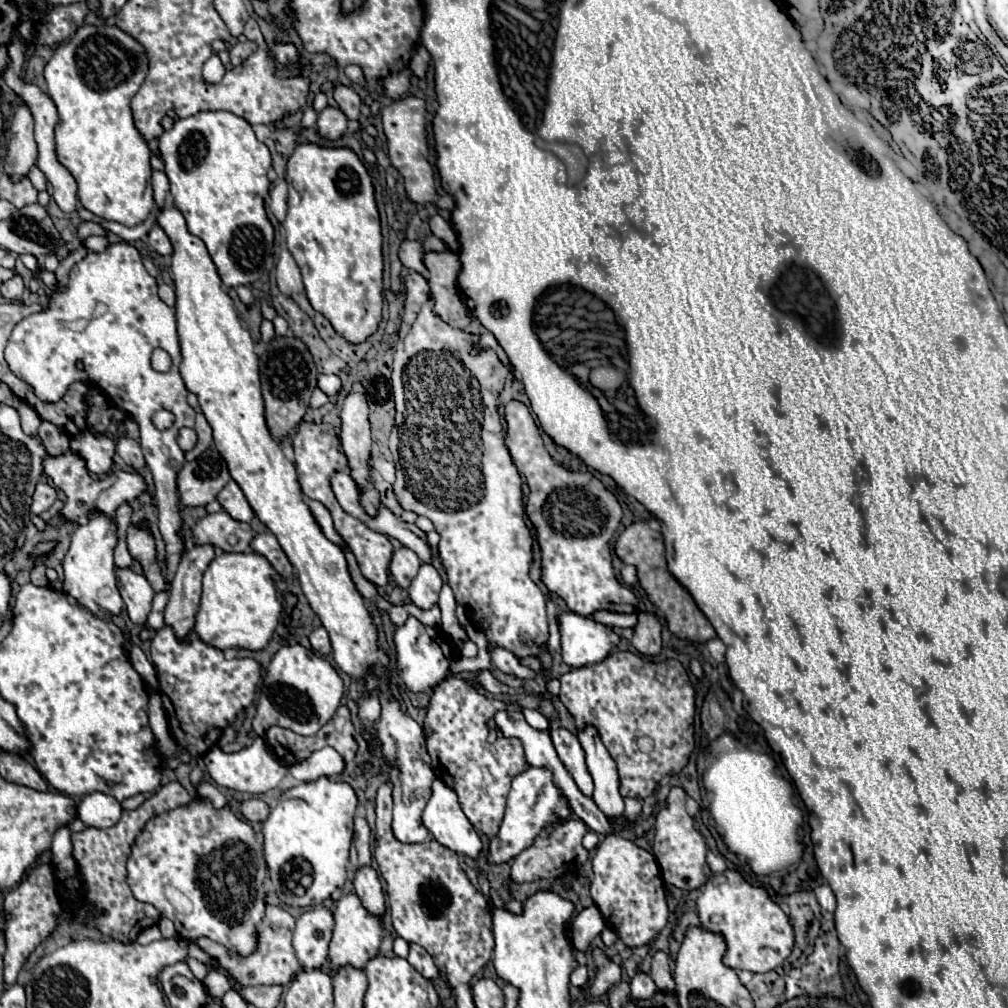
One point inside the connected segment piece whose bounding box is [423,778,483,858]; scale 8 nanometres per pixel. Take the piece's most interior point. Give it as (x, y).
(443, 817)

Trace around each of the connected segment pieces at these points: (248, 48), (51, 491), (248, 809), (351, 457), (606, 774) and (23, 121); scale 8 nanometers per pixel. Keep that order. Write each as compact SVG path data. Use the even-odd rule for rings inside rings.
M237 42L233 48L231 48L231 64L233 66L239 66L243 64L243 60L255 52L255 44L253 42Z
M37 484L35 488L35 494L33 494L33 504L31 504L31 512L33 514L43 514L47 512L53 502L57 500L57 494L55 494L55 488L49 486L49 484Z
M243 800L241 802L241 812L247 820L257 820L257 822L263 822L267 816L269 816L269 806L263 802L263 800Z
M359 384L353 386L351 394L345 398L345 404L343 404L343 410L341 410L341 420L343 420L343 426L341 426L341 446L345 450L345 456L349 460L349 468L351 468L351 478L355 480L355 484L359 486L359 500L361 500L361 506L365 508L365 512L375 518L377 512L379 512L379 506L381 506L381 500L379 500L379 492L377 488L373 486L373 478L369 474L369 452L371 452L371 434L369 434L369 420L367 420L367 400L365 400L365 394L363 394L363 388Z
M591 726L579 732L577 736L585 750L587 768L595 782L593 802L599 806L599 810L605 816L619 818L625 808L623 808L623 796L619 794L619 776L615 770L615 762L611 762L607 748L599 742L599 734L595 734Z
M25 104L19 106L11 122L11 140L5 156L5 174L13 182L21 182L29 176L29 170L37 162L37 142L33 138L33 116Z

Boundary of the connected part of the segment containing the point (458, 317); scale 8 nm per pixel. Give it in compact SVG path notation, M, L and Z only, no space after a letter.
M425 252L423 262L429 270L429 290L433 300L433 312L451 328L465 328L471 318L457 294L457 272L461 268L457 254Z

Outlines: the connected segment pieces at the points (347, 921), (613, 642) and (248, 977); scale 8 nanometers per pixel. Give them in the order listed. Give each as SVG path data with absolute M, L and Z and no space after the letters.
M345 894L337 904L335 904L335 928L333 928L333 938L329 942L329 968L331 972L343 968L343 966L353 966L357 970L363 970L367 962L377 954L379 944L381 944L381 922L373 916L367 914L367 910L361 906L357 894Z
M569 610L561 612L557 616L557 622L561 634L563 662L571 668L583 668L603 662L621 640L611 626L599 624L593 618Z
M267 906L265 918L259 926L259 944L257 944L255 954L251 954L247 958L229 956L229 952L223 946L219 946L217 942L211 942L209 938L199 938L197 944L199 944L201 950L205 950L211 958L215 958L223 968L227 968L245 986L257 986L257 984L289 986L289 982L295 978L295 974L301 968L299 960L295 956L295 950L291 946L293 928L295 928L295 918L287 910L283 910L279 906Z

